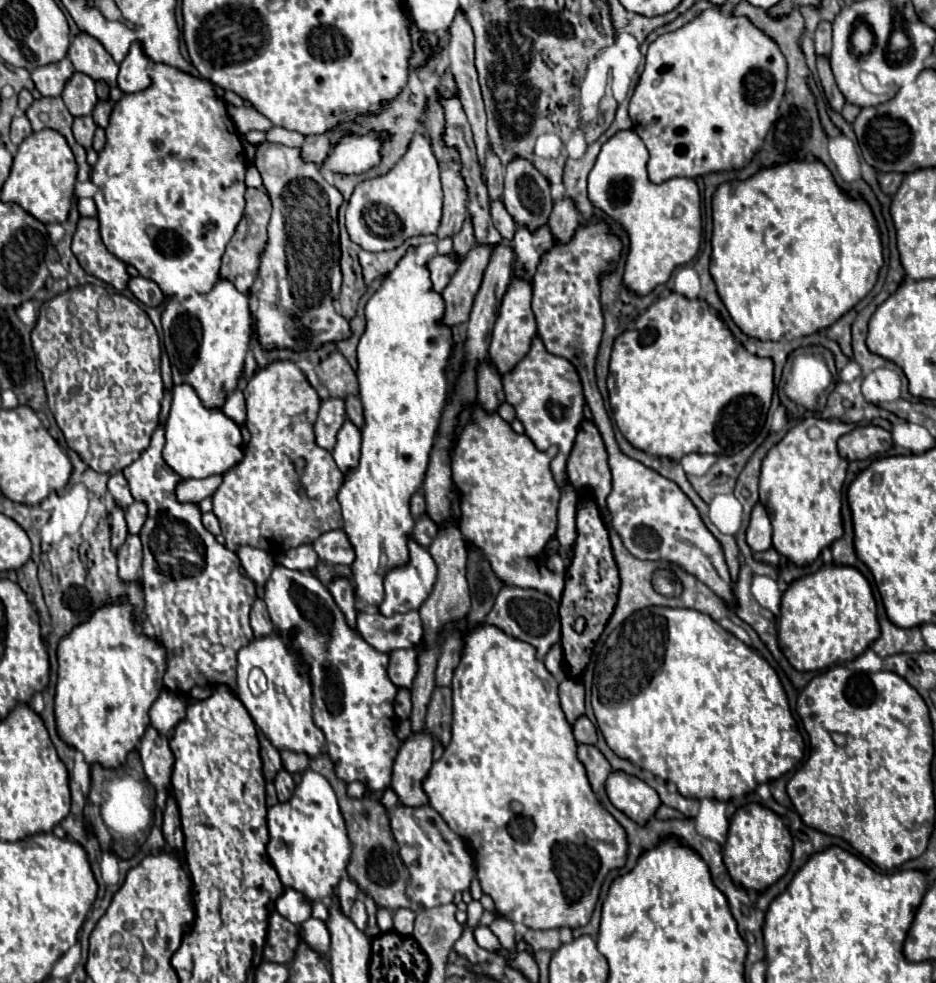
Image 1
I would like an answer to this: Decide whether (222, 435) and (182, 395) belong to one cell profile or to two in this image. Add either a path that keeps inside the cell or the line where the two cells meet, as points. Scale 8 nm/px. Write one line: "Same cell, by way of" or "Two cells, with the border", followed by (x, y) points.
Same cell, by way of (196, 424)

